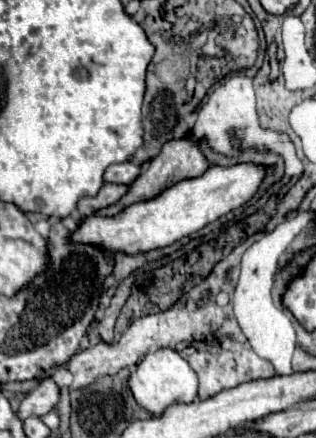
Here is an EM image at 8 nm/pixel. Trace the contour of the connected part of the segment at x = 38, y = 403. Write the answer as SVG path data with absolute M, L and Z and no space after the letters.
M48 377L44 381L40 381L40 385L22 399L22 403L18 407L18 417L28 419L32 415L36 415L36 417L46 415L48 411L52 411L56 407L56 403L58 403L58 387Z

